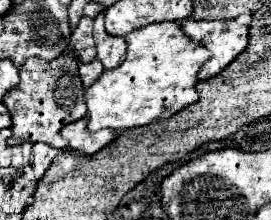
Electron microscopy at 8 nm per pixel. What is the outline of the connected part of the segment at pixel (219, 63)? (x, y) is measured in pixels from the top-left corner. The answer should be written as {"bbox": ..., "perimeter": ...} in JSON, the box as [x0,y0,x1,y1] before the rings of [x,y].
{"bbox":[179,20,247,80],"perimeter":[[[183,20],[179,22],[181,30],[195,42],[199,42],[201,46],[205,46],[211,52],[211,58],[201,66],[199,70],[199,80],[207,80],[215,74],[219,74],[229,62],[235,60],[237,54],[241,54],[247,48],[247,26],[237,24],[237,20]]]}

